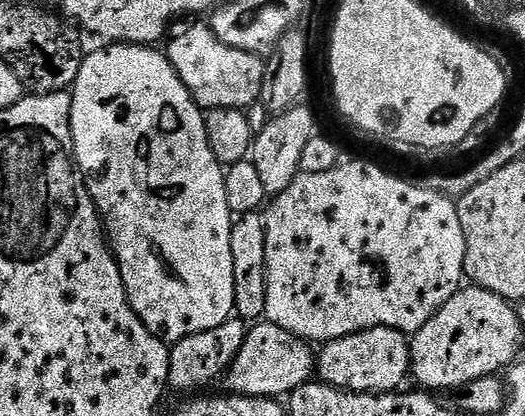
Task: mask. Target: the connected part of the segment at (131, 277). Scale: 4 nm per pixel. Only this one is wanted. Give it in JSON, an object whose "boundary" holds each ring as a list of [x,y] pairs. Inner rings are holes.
{"boundary":[[[112,43],[100,45],[97,51],[90,50],[83,56],[81,68],[75,83],[70,88],[72,97],[72,112],[68,127],[72,131],[72,154],[78,168],[78,174],[88,188],[88,196],[96,205],[102,220],[106,238],[111,246],[112,254],[116,257],[116,264],[122,277],[122,285],[128,294],[128,304],[134,313],[158,337],[169,345],[182,341],[194,333],[202,333],[206,329],[218,329],[225,321],[233,318],[234,305],[234,257],[230,253],[230,233],[234,216],[230,205],[226,205],[225,168],[214,157],[206,137],[204,111],[192,99],[192,95],[182,85],[178,73],[170,65],[167,54],[152,45],[138,43]]]}

